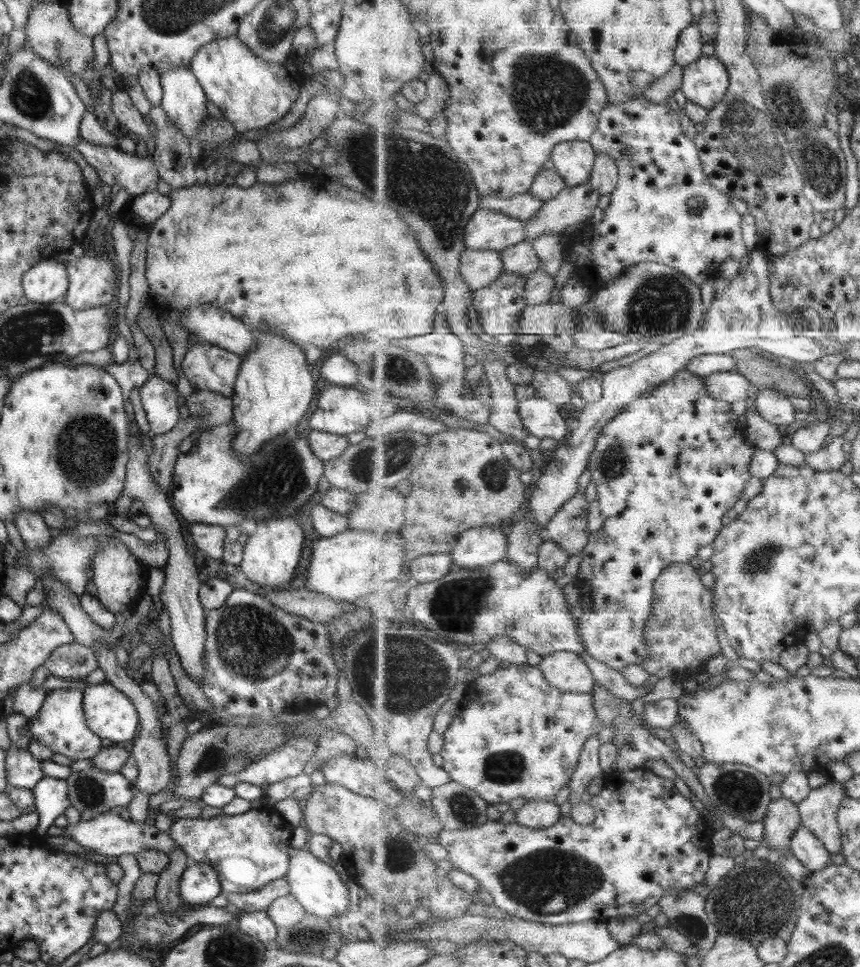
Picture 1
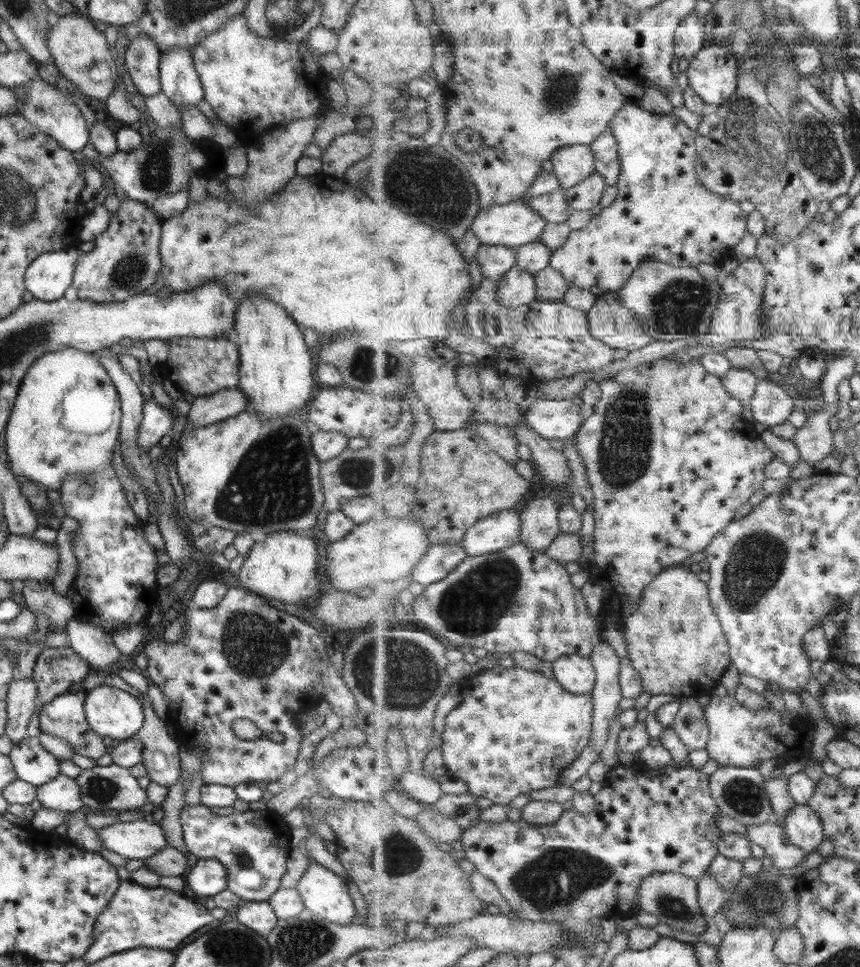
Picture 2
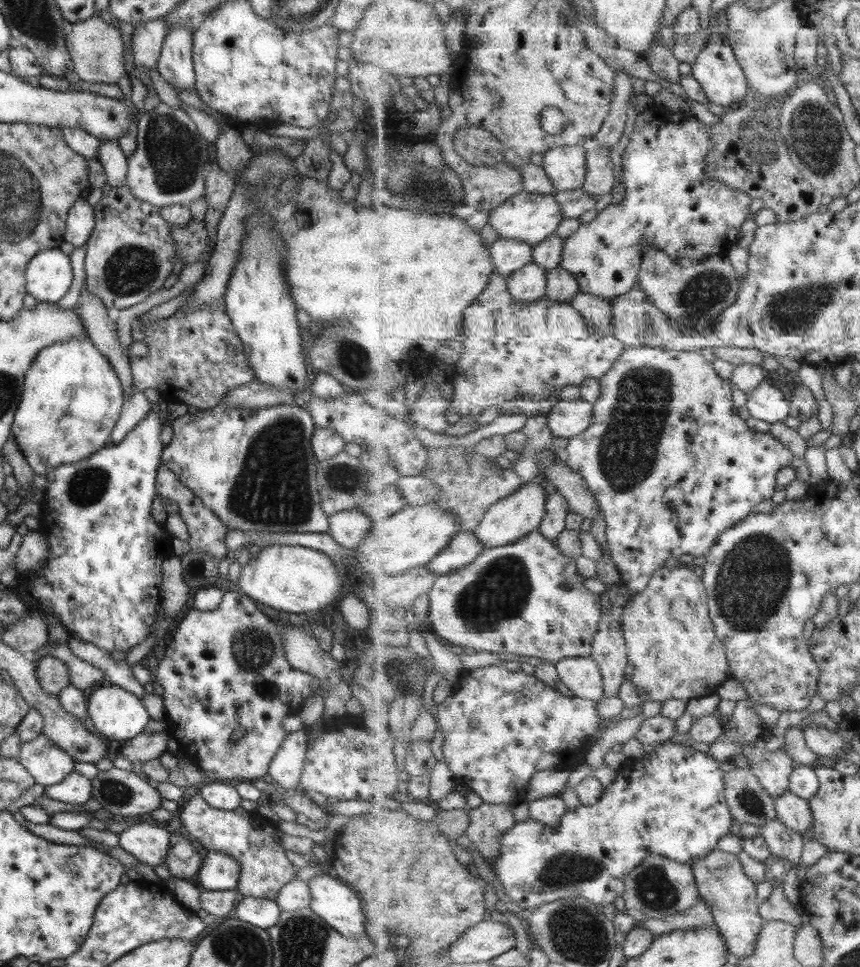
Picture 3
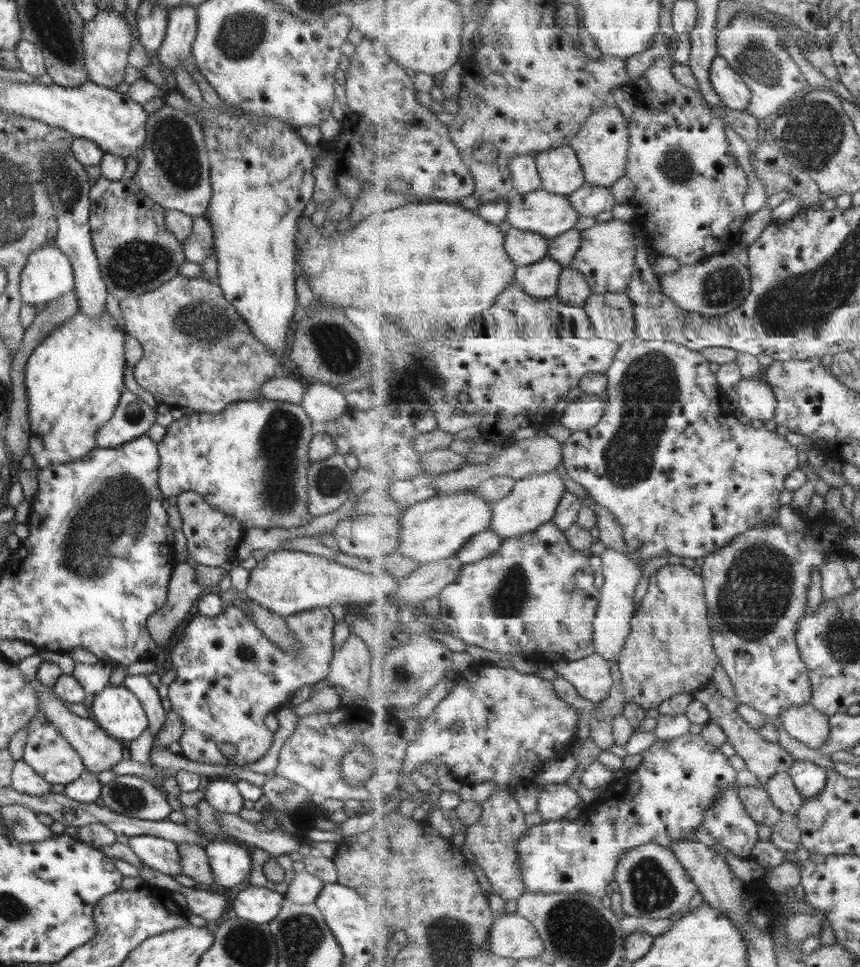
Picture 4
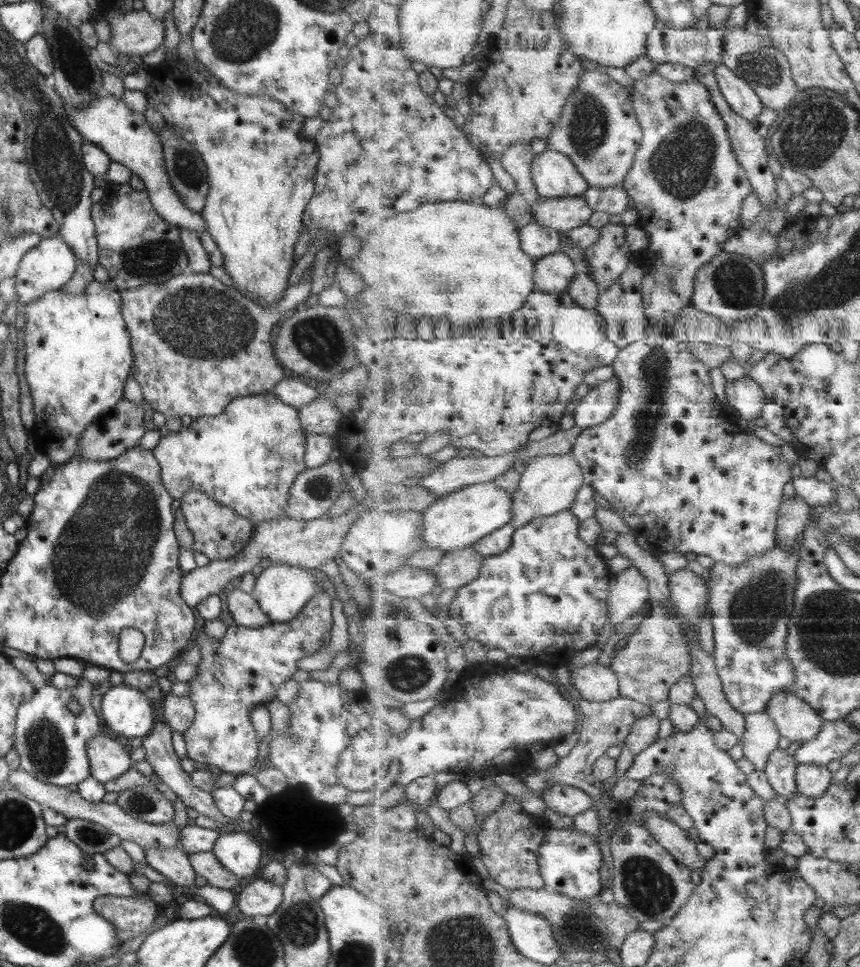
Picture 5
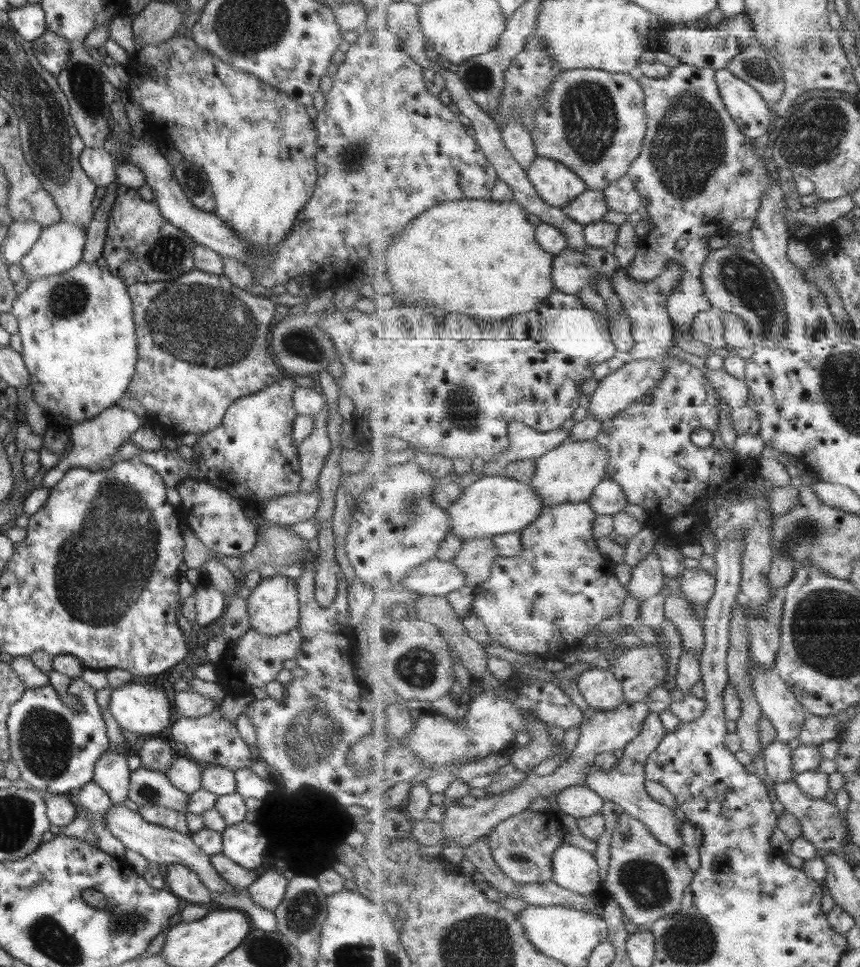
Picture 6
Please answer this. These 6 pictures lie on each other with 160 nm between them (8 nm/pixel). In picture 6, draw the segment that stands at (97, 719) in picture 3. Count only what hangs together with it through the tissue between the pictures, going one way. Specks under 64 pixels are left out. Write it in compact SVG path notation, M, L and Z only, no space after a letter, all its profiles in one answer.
M126 683L112 689L108 710L120 728L152 735L169 724L169 702L161 687Z

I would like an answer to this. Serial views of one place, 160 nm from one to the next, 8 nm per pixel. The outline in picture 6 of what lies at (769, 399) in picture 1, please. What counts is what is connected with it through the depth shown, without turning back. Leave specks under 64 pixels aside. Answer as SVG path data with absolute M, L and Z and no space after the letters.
M725 368L707 369L706 375L718 394L731 409L747 406L750 388L745 380L733 376Z

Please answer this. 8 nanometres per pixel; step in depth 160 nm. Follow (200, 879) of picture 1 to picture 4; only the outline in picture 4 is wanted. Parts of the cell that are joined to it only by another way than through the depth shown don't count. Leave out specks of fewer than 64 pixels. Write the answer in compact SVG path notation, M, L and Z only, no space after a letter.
M210 841L204 848L213 884L231 888L241 884L250 871L250 858L239 843Z

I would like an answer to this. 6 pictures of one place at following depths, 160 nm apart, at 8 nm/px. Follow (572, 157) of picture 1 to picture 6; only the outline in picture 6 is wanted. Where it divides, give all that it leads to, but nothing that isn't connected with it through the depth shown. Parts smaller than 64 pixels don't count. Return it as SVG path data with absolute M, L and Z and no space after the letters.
M538 157L526 171L541 198L556 207L563 208L588 189L580 175L551 158Z

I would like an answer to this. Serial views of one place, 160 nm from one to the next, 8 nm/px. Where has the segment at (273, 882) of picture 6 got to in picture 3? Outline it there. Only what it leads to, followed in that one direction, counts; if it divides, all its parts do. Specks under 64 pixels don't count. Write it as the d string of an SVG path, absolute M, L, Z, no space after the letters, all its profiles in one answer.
M250 896L243 897L233 910L239 920L259 926L263 930L271 928L278 921L280 911L274 900L251 898Z

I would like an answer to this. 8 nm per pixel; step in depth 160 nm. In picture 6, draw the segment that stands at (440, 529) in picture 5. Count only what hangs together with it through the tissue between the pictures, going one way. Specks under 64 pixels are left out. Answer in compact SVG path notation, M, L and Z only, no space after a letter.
M505 474L481 477L464 488L465 494L449 507L453 535L463 541L494 537L506 533L523 532L541 518L547 505L529 482L519 482Z

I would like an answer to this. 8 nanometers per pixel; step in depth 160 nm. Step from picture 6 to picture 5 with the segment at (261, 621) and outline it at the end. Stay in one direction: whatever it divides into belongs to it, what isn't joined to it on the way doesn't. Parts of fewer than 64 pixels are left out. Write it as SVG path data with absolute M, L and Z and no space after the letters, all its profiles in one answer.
M270 564L255 578L255 585L250 595L271 623L285 624L307 604L308 600L322 591L321 587L322 584L309 570L297 566Z

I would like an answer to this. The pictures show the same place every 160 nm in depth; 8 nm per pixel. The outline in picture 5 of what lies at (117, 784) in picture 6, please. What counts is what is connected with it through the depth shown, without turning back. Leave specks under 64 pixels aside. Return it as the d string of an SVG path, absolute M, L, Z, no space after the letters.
M101 730L91 735L84 747L90 776L101 784L117 778L130 768L129 752L123 749L123 745L101 733Z

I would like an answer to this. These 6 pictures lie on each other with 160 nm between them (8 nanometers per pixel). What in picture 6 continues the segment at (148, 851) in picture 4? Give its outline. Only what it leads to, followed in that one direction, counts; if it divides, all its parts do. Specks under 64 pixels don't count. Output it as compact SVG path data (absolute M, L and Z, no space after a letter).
M181 863L165 865L166 889L182 904L202 905L210 901L210 892L197 879L194 872Z

